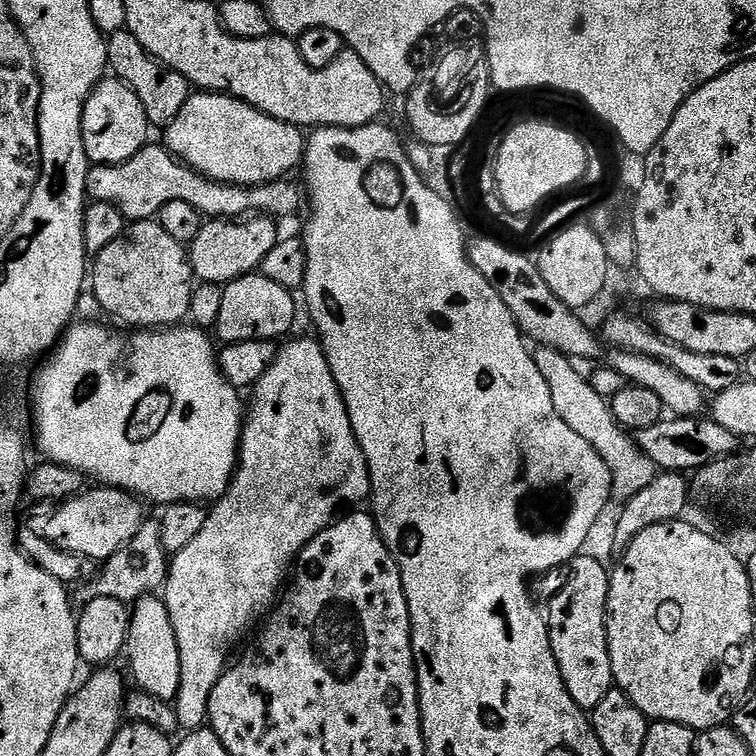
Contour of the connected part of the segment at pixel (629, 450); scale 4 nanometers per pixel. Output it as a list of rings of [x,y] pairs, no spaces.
[[[537,347],[534,359],[542,378],[546,378],[546,386],[550,386],[550,399],[554,401],[554,410],[558,410],[558,418],[562,418],[562,422],[566,422],[566,426],[570,426],[570,430],[576,431],[581,438],[586,438],[586,442],[598,450],[602,462],[606,462],[612,475],[613,493],[617,497],[620,495],[621,501],[626,501],[638,494],[638,490],[650,486],[652,479],[658,475],[656,464],[646,458],[635,439],[613,418],[609,401],[592,389],[589,377],[580,376],[575,368],[577,365],[554,349]]]

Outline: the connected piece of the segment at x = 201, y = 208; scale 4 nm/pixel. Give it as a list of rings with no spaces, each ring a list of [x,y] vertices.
[[[155,142],[144,145],[134,158],[130,158],[121,164],[97,164],[89,167],[86,178],[86,196],[89,201],[110,202],[123,214],[125,221],[139,222],[151,220],[166,206],[166,202],[190,202],[194,210],[198,210],[205,218],[244,218],[249,214],[263,214],[273,218],[280,216],[292,216],[302,208],[302,192],[299,187],[288,184],[289,182],[277,182],[275,184],[257,184],[255,186],[237,186],[234,184],[220,184],[217,180],[207,180],[198,175],[194,169],[177,160],[167,147],[160,148]]]

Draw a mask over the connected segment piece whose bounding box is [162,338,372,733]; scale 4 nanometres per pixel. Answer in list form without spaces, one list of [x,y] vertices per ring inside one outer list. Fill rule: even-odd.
[[[312,338],[312,340],[291,340],[292,339],[289,339],[287,341],[287,343],[289,342],[289,344],[286,345],[285,348],[281,347],[279,351],[277,351],[274,362],[270,366],[270,370],[266,370],[266,374],[262,374],[262,378],[251,389],[250,395],[252,395],[252,405],[249,403],[246,408],[244,426],[240,429],[240,451],[238,453],[238,463],[236,465],[236,471],[232,473],[232,481],[228,483],[228,489],[226,489],[223,496],[221,496],[219,500],[215,501],[215,503],[211,505],[210,511],[208,512],[208,517],[206,518],[206,526],[202,526],[202,531],[196,535],[196,537],[194,538],[194,542],[190,542],[190,546],[186,546],[186,550],[175,553],[175,555],[171,557],[168,566],[168,579],[164,581],[164,586],[162,589],[162,599],[164,601],[164,605],[166,606],[166,610],[170,614],[170,622],[174,622],[174,638],[178,638],[178,658],[182,660],[182,676],[180,678],[180,681],[178,682],[178,692],[174,701],[174,707],[176,710],[176,717],[178,718],[178,722],[180,723],[181,729],[183,729],[185,733],[194,732],[198,728],[205,727],[206,721],[208,719],[208,699],[210,698],[210,694],[214,690],[214,686],[218,682],[218,678],[222,675],[222,673],[224,673],[225,668],[227,668],[230,663],[230,657],[228,657],[228,655],[231,654],[232,647],[234,647],[235,644],[243,638],[244,631],[246,631],[247,628],[250,627],[251,624],[254,623],[260,615],[262,615],[261,617],[263,617],[265,613],[267,613],[269,609],[271,609],[273,605],[277,603],[278,593],[281,591],[282,585],[285,583],[285,581],[289,579],[290,569],[293,567],[294,561],[297,559],[297,557],[299,557],[301,550],[305,548],[307,544],[309,544],[320,531],[322,531],[324,528],[327,528],[329,524],[333,523],[334,517],[337,515],[337,513],[341,511],[341,509],[339,510],[339,508],[342,507],[343,504],[356,504],[352,506],[363,505],[360,503],[362,503],[363,500],[365,503],[365,501],[369,499],[372,490],[372,483],[370,482],[370,470],[368,469],[368,463],[366,462],[366,454],[362,454],[362,446],[358,442],[358,438],[356,437],[356,435],[354,434],[354,430],[350,426],[350,418],[348,417],[346,406],[344,405],[344,399],[342,398],[342,394],[338,390],[338,386],[334,382],[334,374],[330,374],[330,366],[326,362],[326,358],[324,357],[324,350],[320,346],[319,339]]]

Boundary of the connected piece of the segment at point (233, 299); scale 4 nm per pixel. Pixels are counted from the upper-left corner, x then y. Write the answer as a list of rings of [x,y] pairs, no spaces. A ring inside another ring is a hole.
[[[263,274],[243,276],[223,285],[222,306],[214,332],[221,336],[224,344],[254,342],[255,340],[279,341],[279,336],[287,337],[296,324],[296,300],[293,289],[270,282]]]

